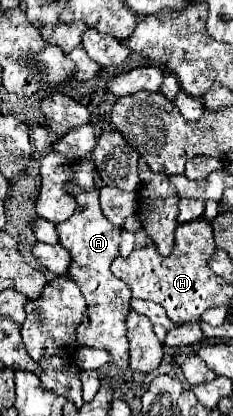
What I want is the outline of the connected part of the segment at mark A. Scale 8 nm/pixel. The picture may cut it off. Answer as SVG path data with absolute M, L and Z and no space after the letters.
M73 180L65 184L65 192L77 200L77 208L71 218L57 224L59 244L71 254L69 278L79 286L83 292L89 312L85 320L77 328L77 346L81 348L101 348L109 352L109 362L119 370L127 368L127 326L125 316L129 314L129 300L131 292L125 282L115 278L109 270L111 262L119 256L119 234L121 228L115 228L111 222L105 220L99 208L99 186L95 184L91 190L83 190Z

